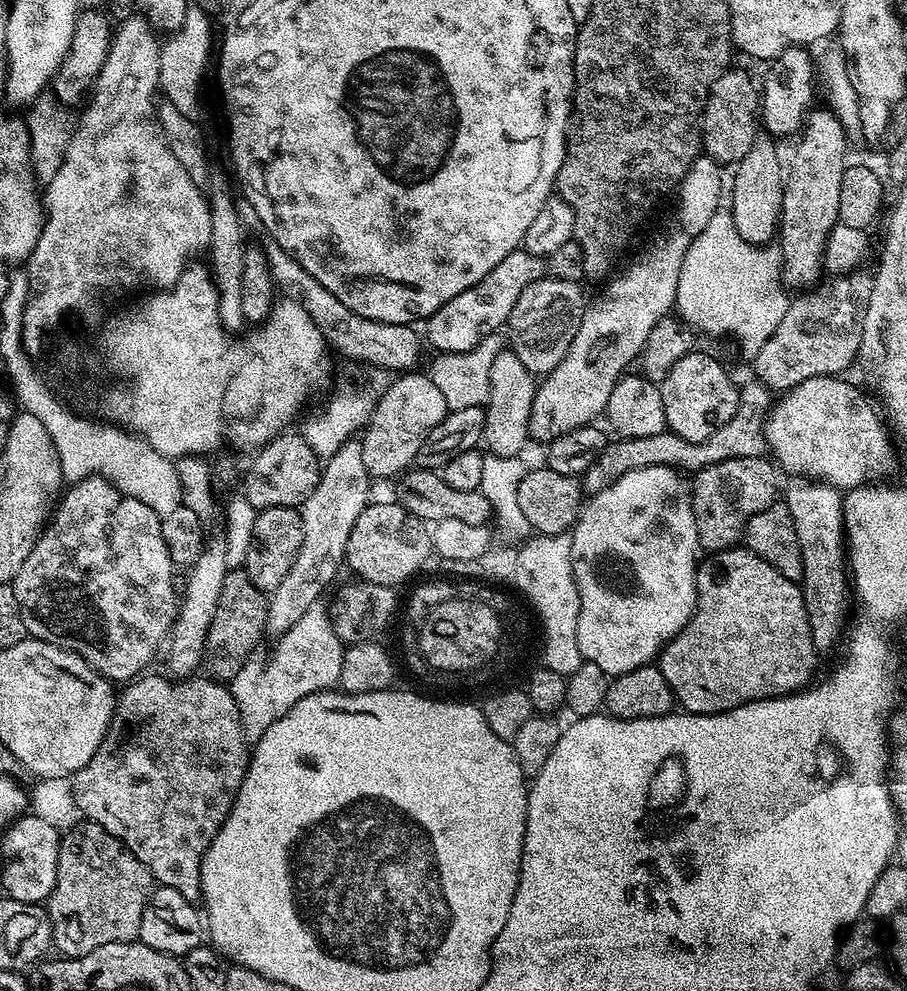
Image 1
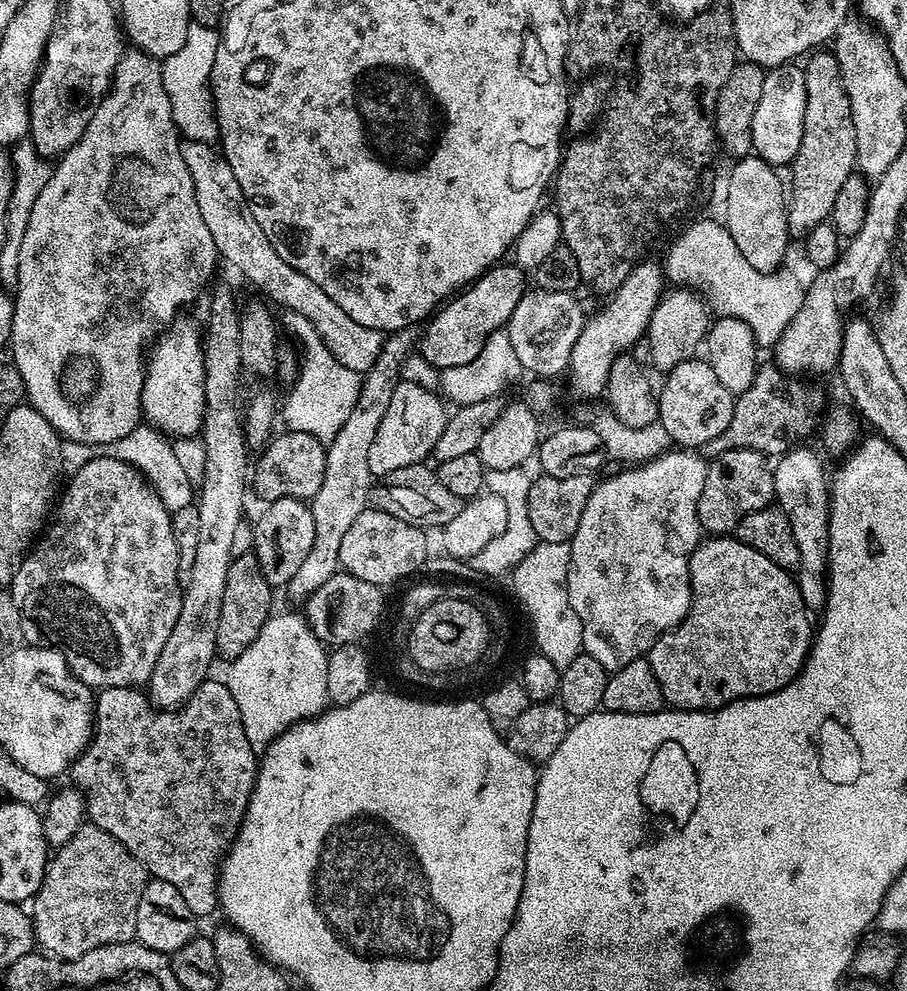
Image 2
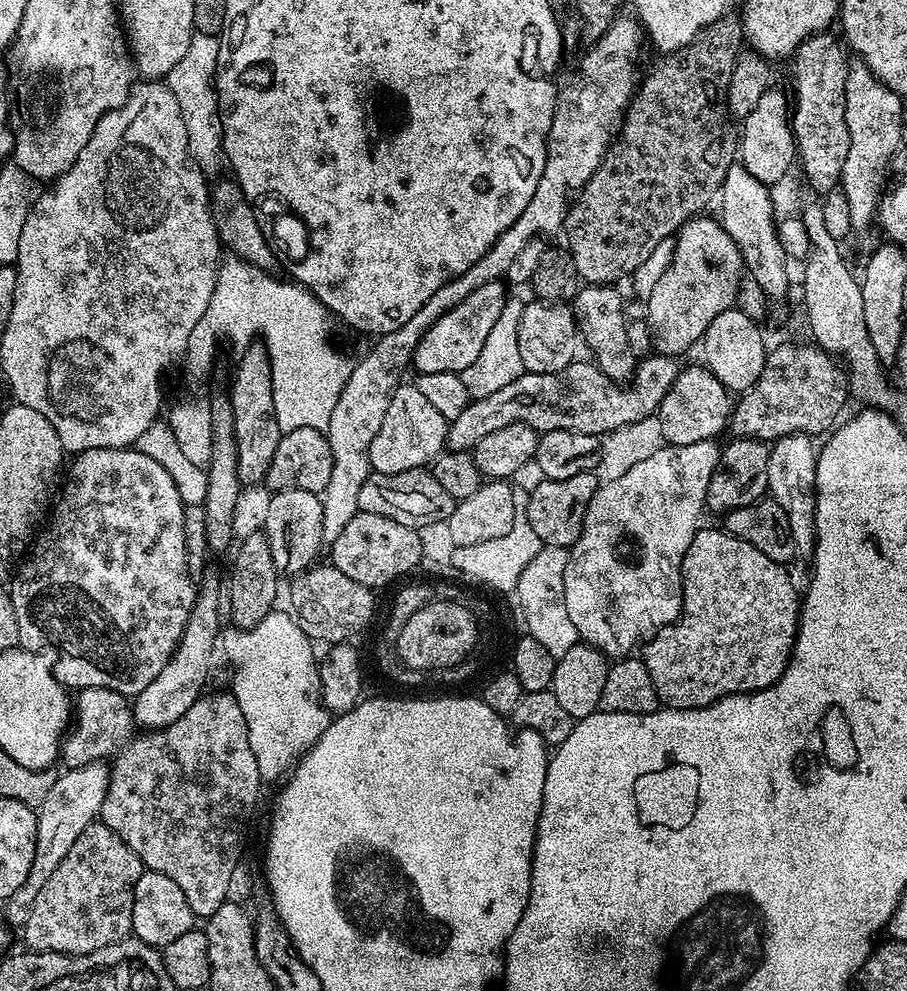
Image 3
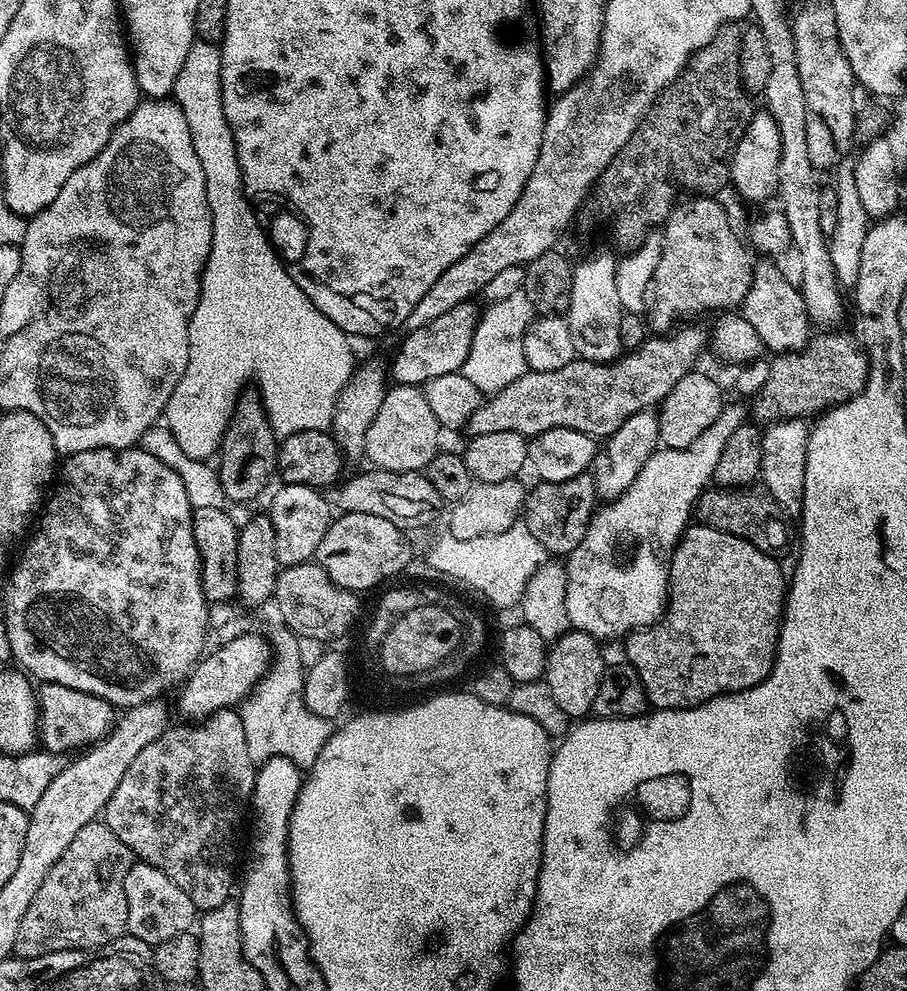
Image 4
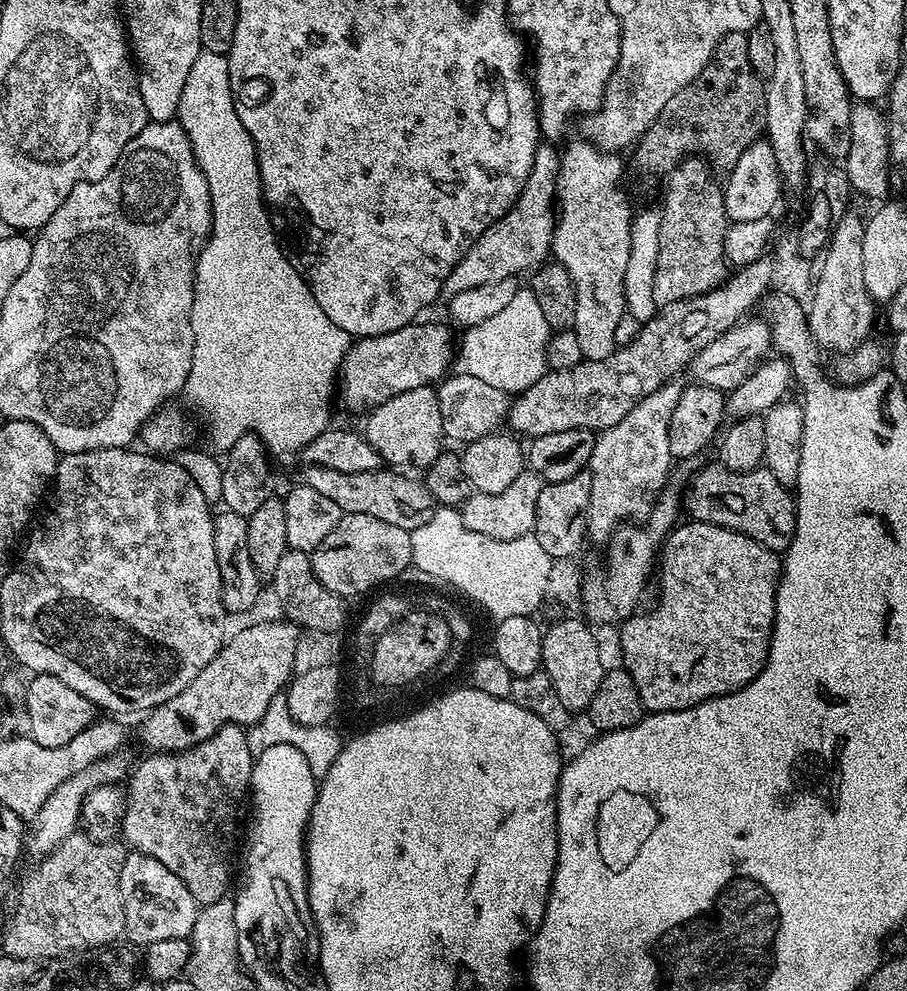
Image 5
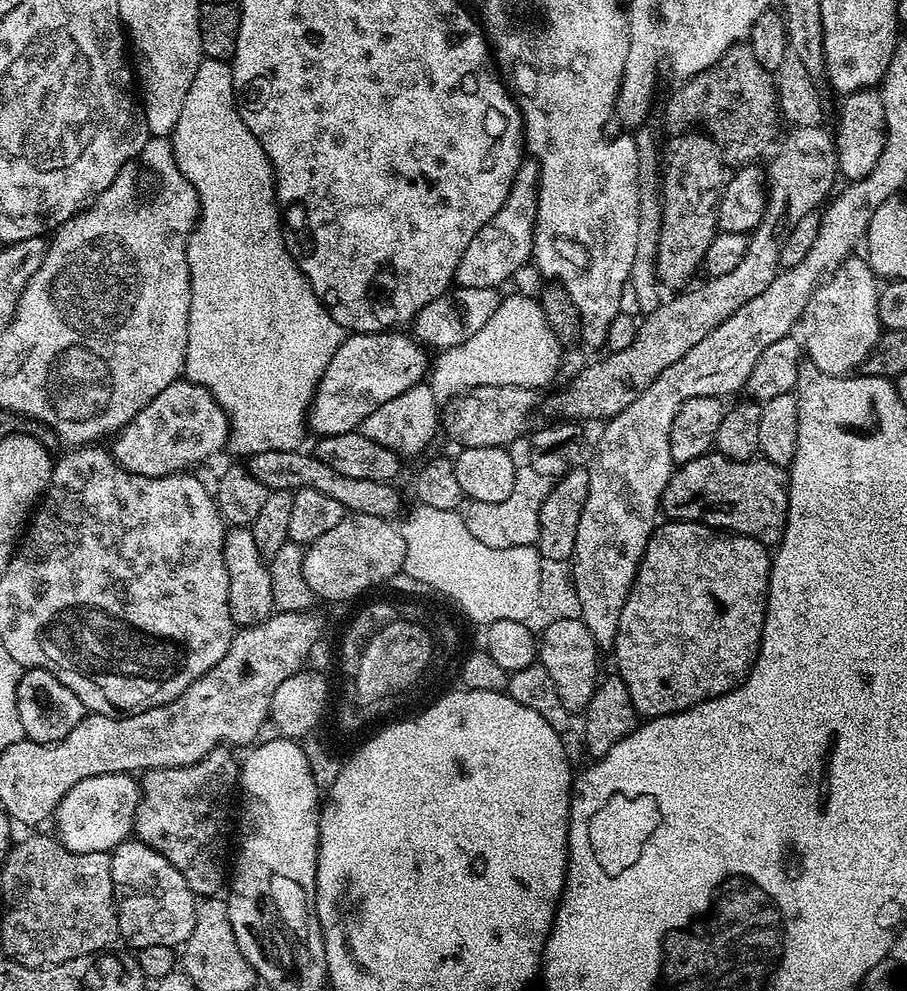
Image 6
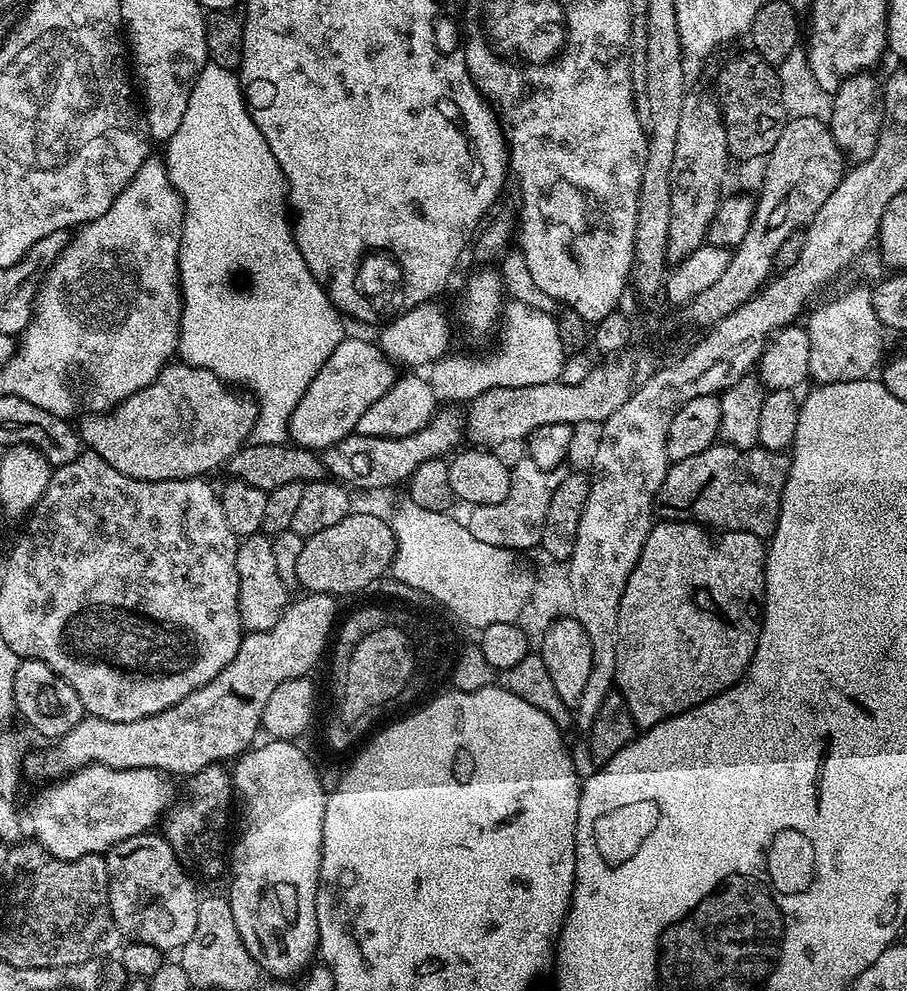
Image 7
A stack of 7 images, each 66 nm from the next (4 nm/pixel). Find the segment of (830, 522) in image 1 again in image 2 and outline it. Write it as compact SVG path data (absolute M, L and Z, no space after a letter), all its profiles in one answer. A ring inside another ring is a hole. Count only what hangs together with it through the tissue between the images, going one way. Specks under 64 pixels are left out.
M789 447L775 461L775 503L790 518L790 530L794 530L794 542L798 542L800 566L795 573L796 585L809 609L823 609L828 601L828 498L830 476L824 473L824 464L808 448Z

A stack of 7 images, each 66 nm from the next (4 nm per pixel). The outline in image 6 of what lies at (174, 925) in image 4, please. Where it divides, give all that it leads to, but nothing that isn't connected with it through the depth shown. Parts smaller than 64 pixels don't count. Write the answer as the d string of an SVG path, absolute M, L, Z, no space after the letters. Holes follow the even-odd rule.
M135 838L123 840L117 848L112 849L112 881L116 895L116 913L123 943L133 944L136 950L146 946L182 946L190 938L190 930L194 930L196 921L196 905L198 897L190 890L184 875L174 867L158 850L146 846Z

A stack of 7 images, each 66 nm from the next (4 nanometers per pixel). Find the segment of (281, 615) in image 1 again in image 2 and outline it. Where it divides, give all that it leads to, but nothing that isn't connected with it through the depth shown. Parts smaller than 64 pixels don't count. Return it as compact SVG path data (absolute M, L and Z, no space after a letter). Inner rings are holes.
M404 328L400 332L393 332L384 341L384 348L380 352L378 358L370 365L368 371L363 373L360 382L360 393L358 394L358 402L354 406L354 410L350 410L350 414L346 418L346 422L342 422L342 426L338 430L338 434L332 439L326 448L326 474L322 474L322 486L318 489L318 494L314 494L310 501L310 507L314 514L314 546L310 546L310 554L306 554L306 559L302 561L302 567L299 568L298 574L294 574L294 578L286 586L286 592L289 592L294 599L300 600L299 602L307 601L310 594L314 594L314 590L318 590L318 586L322 586L322 582L326 582L326 578L330 578L336 572L341 571L340 567L340 551L342 550L342 538L346 535L346 530L350 530L350 525L354 523L354 518L358 518L358 514L362 514L365 508L369 507L370 497L372 495L372 485L374 477L370 470L370 446L374 442L374 434L378 434L378 426L382 422L382 414L386 414L386 406L390 406L390 397L394 394L394 390L402 379L400 371L404 365L404 359L409 356L413 351L414 345L417 343L418 336L412 328Z

